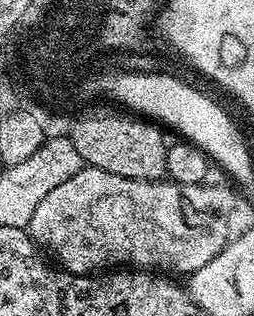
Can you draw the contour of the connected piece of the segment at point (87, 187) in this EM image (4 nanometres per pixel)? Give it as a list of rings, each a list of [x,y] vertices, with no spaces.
[[[84,165],[77,176],[69,176],[65,184],[57,184],[57,188],[53,188],[37,208],[33,208],[33,220],[29,220],[25,229],[36,246],[71,274],[94,275],[116,268],[138,268],[148,272],[166,272],[171,276],[190,276],[197,268],[205,268],[205,264],[209,264],[209,260],[213,260],[213,256],[227,245],[229,229],[224,215],[230,206],[231,193],[214,192],[211,194],[210,217],[207,218],[205,199],[198,193],[188,192],[176,182],[129,180],[125,176],[113,176],[113,172],[101,172],[101,168]]]

